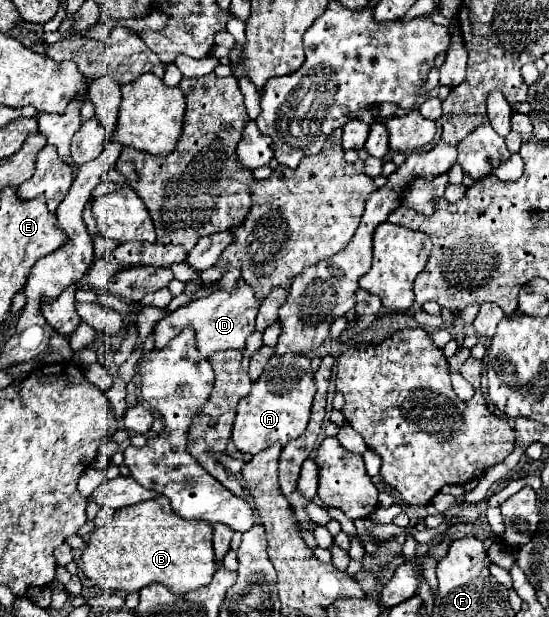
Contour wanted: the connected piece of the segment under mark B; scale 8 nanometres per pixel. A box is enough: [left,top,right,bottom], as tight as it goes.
[81,496,217,597]

